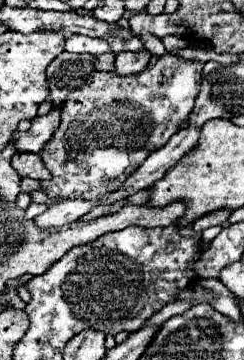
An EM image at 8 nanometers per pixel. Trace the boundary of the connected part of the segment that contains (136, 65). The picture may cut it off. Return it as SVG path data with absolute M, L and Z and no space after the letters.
M124 51L120 55L116 55L116 73L120 75L134 75L140 73L148 61L150 61L152 53L150 51Z

